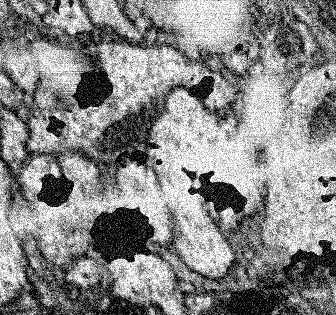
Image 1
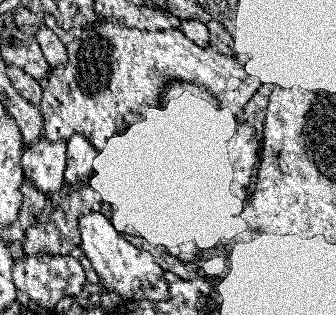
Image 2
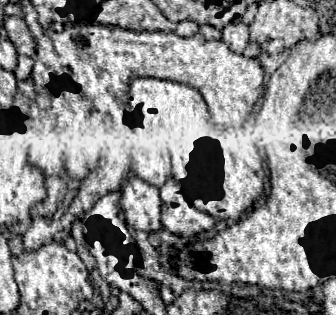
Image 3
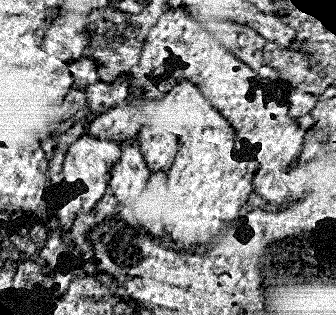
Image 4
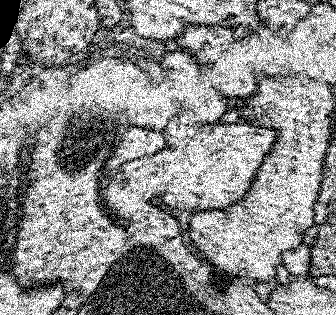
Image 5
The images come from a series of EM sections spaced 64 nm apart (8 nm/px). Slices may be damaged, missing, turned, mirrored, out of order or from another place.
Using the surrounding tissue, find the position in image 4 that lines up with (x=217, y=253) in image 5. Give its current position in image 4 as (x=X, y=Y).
(x=295, y=192)

